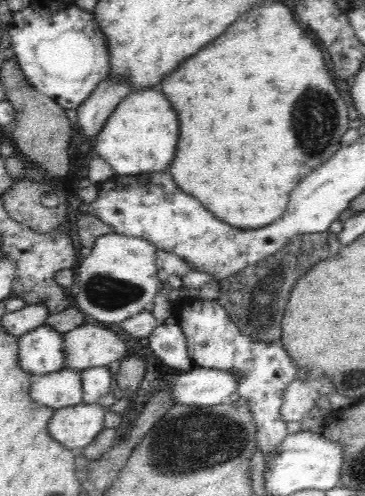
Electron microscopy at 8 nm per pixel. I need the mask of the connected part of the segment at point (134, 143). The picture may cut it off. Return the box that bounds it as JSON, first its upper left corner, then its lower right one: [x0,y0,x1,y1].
[95,89,179,176]

